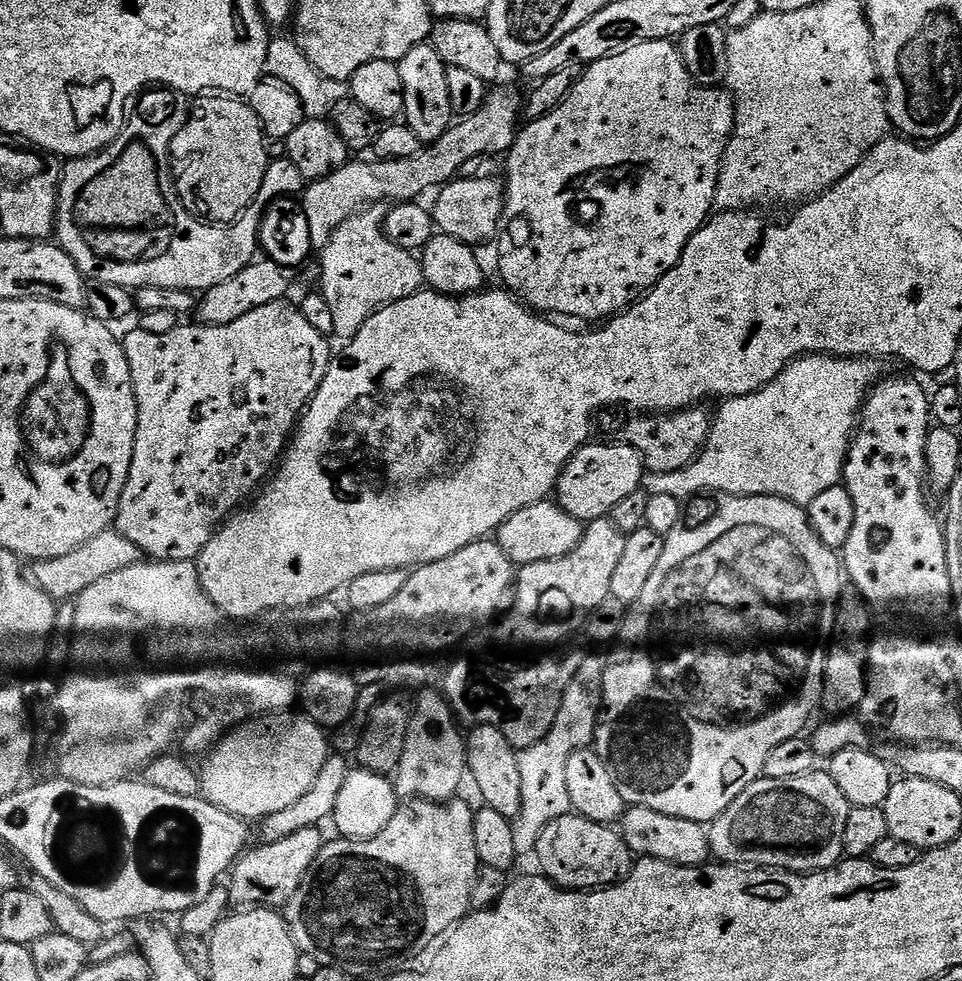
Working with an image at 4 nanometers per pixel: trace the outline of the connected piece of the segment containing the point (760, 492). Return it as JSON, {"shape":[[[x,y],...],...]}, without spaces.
{"shape":[[[813,354],[801,356],[787,364],[764,388],[745,396],[725,399],[720,413],[715,413],[712,430],[699,458],[677,472],[645,471],[641,489],[649,496],[667,494],[687,502],[701,494],[725,496],[777,496],[795,504],[806,506],[818,494],[844,479],[844,464],[848,461],[848,448],[856,431],[864,397],[873,384],[881,379],[881,361],[876,358],[849,358]]]}

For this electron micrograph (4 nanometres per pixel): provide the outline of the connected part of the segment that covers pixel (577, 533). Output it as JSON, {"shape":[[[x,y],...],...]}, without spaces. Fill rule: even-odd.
{"shape":[[[546,499],[542,502],[534,502],[534,506],[526,506],[526,510],[518,510],[518,514],[510,514],[510,518],[506,518],[506,522],[502,522],[500,529],[494,534],[494,539],[496,543],[502,546],[506,558],[510,558],[513,565],[523,566],[534,562],[546,562],[554,558],[562,558],[566,554],[570,554],[570,550],[574,550],[574,546],[578,546],[578,542],[583,538],[584,529],[585,525],[581,521],[566,514],[566,510],[562,510],[559,504],[551,499]]]}

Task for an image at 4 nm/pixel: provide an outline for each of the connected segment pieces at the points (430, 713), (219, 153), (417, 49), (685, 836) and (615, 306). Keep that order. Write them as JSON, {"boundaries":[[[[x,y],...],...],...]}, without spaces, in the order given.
{"boundaries":[[[[443,691],[424,692],[412,704],[410,730],[406,730],[406,746],[402,762],[394,773],[397,797],[412,800],[447,802],[466,784],[468,745],[455,712],[444,698]]],[[[239,101],[236,104],[232,102],[202,102],[194,114],[196,120],[192,120],[192,124],[180,134],[180,138],[176,140],[174,144],[174,155],[170,157],[172,161],[172,173],[174,174],[174,179],[179,188],[182,188],[182,194],[188,202],[188,206],[200,214],[206,214],[206,216],[212,216],[212,218],[220,218],[220,220],[226,220],[226,218],[233,218],[234,214],[240,214],[244,210],[244,204],[248,200],[256,200],[256,196],[259,194],[262,186],[262,182],[267,179],[268,166],[270,163],[270,155],[268,156],[268,150],[266,144],[268,140],[262,122],[259,120],[254,109],[251,108],[249,103],[245,101]]],[[[428,42],[414,46],[414,50],[410,50],[410,54],[403,56],[398,63],[404,87],[403,123],[407,124],[410,130],[414,130],[414,134],[418,134],[418,138],[425,145],[434,144],[438,138],[442,138],[442,134],[448,132],[454,123],[454,113],[450,102],[450,86],[446,86],[449,67],[442,62],[442,58],[438,58],[438,50],[434,50],[431,43]]],[[[646,806],[629,807],[619,821],[618,831],[626,846],[630,846],[632,853],[640,858],[649,856],[678,866],[698,868],[701,864],[709,863],[712,856],[708,828],[705,825],[690,822],[686,818],[674,818],[670,814],[662,814]]],[[[655,40],[655,41],[654,41],[654,42],[642,42],[642,46],[634,46],[634,47],[632,47],[632,49],[631,49],[631,50],[626,50],[626,51],[624,51],[624,53],[622,53],[622,54],[614,54],[614,58],[602,58],[602,59],[601,59],[601,60],[599,60],[599,61],[598,61],[598,62],[594,62],[594,63],[593,63],[593,64],[589,64],[589,65],[587,65],[587,67],[585,67],[585,68],[584,68],[584,69],[583,69],[583,72],[582,72],[582,75],[581,75],[581,78],[580,78],[580,81],[578,81],[578,83],[577,83],[577,84],[575,84],[575,85],[574,85],[574,87],[572,87],[572,93],[570,93],[570,95],[568,95],[568,97],[567,97],[567,98],[566,98],[566,99],[564,99],[564,101],[563,101],[563,102],[561,102],[561,104],[559,104],[559,105],[558,105],[558,106],[557,106],[557,107],[556,107],[556,108],[555,108],[555,110],[554,110],[554,111],[552,111],[552,112],[551,112],[551,113],[550,113],[550,114],[546,114],[546,115],[545,115],[545,116],[543,116],[543,117],[542,117],[542,118],[538,118],[538,119],[537,119],[537,120],[534,120],[534,119],[529,119],[529,120],[528,120],[528,121],[527,121],[527,123],[525,123],[525,124],[524,124],[524,125],[523,125],[523,127],[521,127],[521,128],[520,128],[520,129],[519,129],[519,131],[517,131],[517,133],[516,133],[516,141],[514,141],[514,142],[513,142],[513,143],[512,143],[512,146],[511,146],[511,148],[509,148],[509,149],[508,149],[508,151],[507,151],[507,153],[506,153],[506,159],[508,159],[508,180],[507,180],[507,179],[506,179],[506,191],[505,191],[505,194],[504,194],[504,219],[503,219],[503,221],[502,221],[502,223],[501,223],[501,225],[500,225],[500,227],[499,227],[499,229],[498,229],[498,241],[499,241],[499,240],[500,240],[500,276],[501,276],[501,278],[502,278],[502,279],[504,279],[504,281],[502,281],[502,284],[503,284],[503,287],[504,287],[504,288],[505,288],[505,289],[507,289],[507,291],[509,291],[509,292],[511,292],[511,293],[513,293],[513,294],[515,294],[515,295],[516,295],[516,296],[517,296],[517,297],[519,297],[519,299],[520,299],[520,300],[521,300],[521,301],[523,301],[523,303],[525,303],[525,304],[527,304],[527,305],[528,305],[528,307],[529,307],[529,308],[531,308],[531,309],[533,309],[533,310],[535,310],[535,311],[536,311],[536,312],[537,312],[537,313],[540,313],[540,314],[552,314],[552,313],[548,313],[548,312],[557,312],[557,314],[558,314],[558,315],[560,315],[560,316],[573,316],[573,318],[574,318],[574,319],[576,319],[576,320],[600,320],[600,321],[596,321],[596,322],[604,322],[604,321],[607,321],[607,320],[608,320],[608,319],[609,319],[609,318],[611,318],[611,317],[613,317],[613,316],[615,316],[615,315],[617,315],[617,314],[619,314],[619,313],[621,313],[621,312],[623,312],[623,311],[625,311],[625,309],[627,309],[627,308],[628,308],[628,307],[629,307],[629,305],[631,305],[631,304],[632,304],[632,303],[633,303],[633,301],[635,301],[635,300],[636,300],[636,299],[637,299],[637,297],[639,297],[639,296],[640,296],[640,295],[641,295],[641,294],[644,294],[644,293],[647,293],[647,291],[648,291],[648,289],[650,289],[650,288],[652,288],[652,287],[653,287],[653,286],[655,286],[655,285],[656,285],[656,283],[657,283],[657,282],[658,282],[658,281],[659,281],[659,280],[660,280],[660,279],[662,279],[662,278],[663,278],[663,277],[664,277],[664,275],[665,275],[665,274],[666,274],[666,273],[667,273],[667,272],[668,272],[668,271],[669,271],[669,270],[671,270],[671,268],[672,268],[672,267],[673,267],[673,266],[674,266],[674,265],[675,265],[675,264],[677,264],[677,262],[678,262],[678,261],[679,261],[679,260],[680,260],[680,259],[681,259],[681,258],[682,258],[682,254],[683,254],[683,253],[684,253],[684,251],[685,251],[685,250],[686,250],[686,246],[687,246],[687,245],[688,245],[688,243],[689,243],[689,242],[690,242],[690,238],[691,238],[691,237],[692,237],[692,235],[693,235],[693,234],[695,234],[695,232],[696,232],[696,231],[697,231],[697,230],[699,230],[699,228],[703,228],[703,227],[704,227],[704,225],[705,225],[705,224],[707,224],[707,223],[708,223],[708,221],[709,221],[709,219],[710,219],[710,217],[711,217],[711,216],[712,216],[712,215],[713,215],[713,212],[714,212],[714,205],[715,205],[715,202],[716,202],[716,187],[717,187],[717,186],[718,186],[718,178],[719,178],[719,177],[720,177],[720,167],[721,167],[721,166],[722,166],[722,158],[723,158],[723,157],[724,157],[724,151],[725,151],[725,150],[726,150],[726,146],[727,146],[727,145],[728,145],[728,142],[729,142],[729,140],[731,140],[731,138],[732,138],[732,131],[734,131],[734,130],[735,130],[735,129],[736,129],[736,101],[735,101],[735,100],[733,100],[733,98],[732,98],[732,94],[731,94],[731,92],[729,92],[729,91],[727,91],[727,90],[725,90],[725,89],[724,89],[724,88],[723,88],[723,87],[720,87],[720,86],[709,86],[709,85],[707,85],[707,84],[699,84],[699,83],[698,83],[698,81],[697,81],[697,80],[696,80],[696,79],[695,79],[695,78],[693,78],[693,76],[692,76],[692,75],[691,75],[691,74],[690,74],[690,70],[689,70],[689,69],[688,69],[688,67],[687,67],[687,66],[686,66],[686,62],[685,62],[685,61],[684,61],[684,59],[683,59],[683,58],[682,58],[682,54],[681,54],[681,53],[680,53],[680,49],[679,49],[679,47],[677,47],[677,45],[676,45],[676,44],[675,44],[675,43],[673,43],[673,41],[672,41],[672,40]]]]}

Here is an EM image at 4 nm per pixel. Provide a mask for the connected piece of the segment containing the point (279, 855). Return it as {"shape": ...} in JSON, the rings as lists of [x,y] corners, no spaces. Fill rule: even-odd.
{"shape":[[[319,827],[306,828],[278,842],[261,843],[260,848],[249,847],[230,869],[232,884],[228,888],[229,901],[236,906],[283,909],[290,898],[298,894],[298,886],[302,886],[306,870],[310,870],[314,858],[318,858],[322,843],[320,831]]]}

